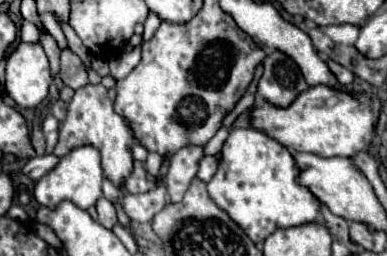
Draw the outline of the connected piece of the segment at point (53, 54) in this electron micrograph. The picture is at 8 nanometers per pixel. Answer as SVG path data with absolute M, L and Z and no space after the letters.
M42 29L40 31L40 43L42 43L42 47L44 47L44 51L46 51L48 59L50 59L52 73L58 73L58 67L60 67L60 47L58 47L56 39Z

